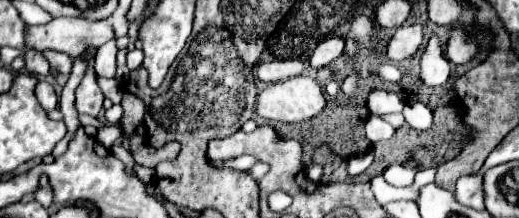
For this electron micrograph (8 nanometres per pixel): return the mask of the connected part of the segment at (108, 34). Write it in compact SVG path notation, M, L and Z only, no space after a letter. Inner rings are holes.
M57 17L45 25L25 25L25 45L29 49L55 49L73 59L83 51L87 41L97 49L111 39L115 39L115 33L107 19L85 21L81 17Z

